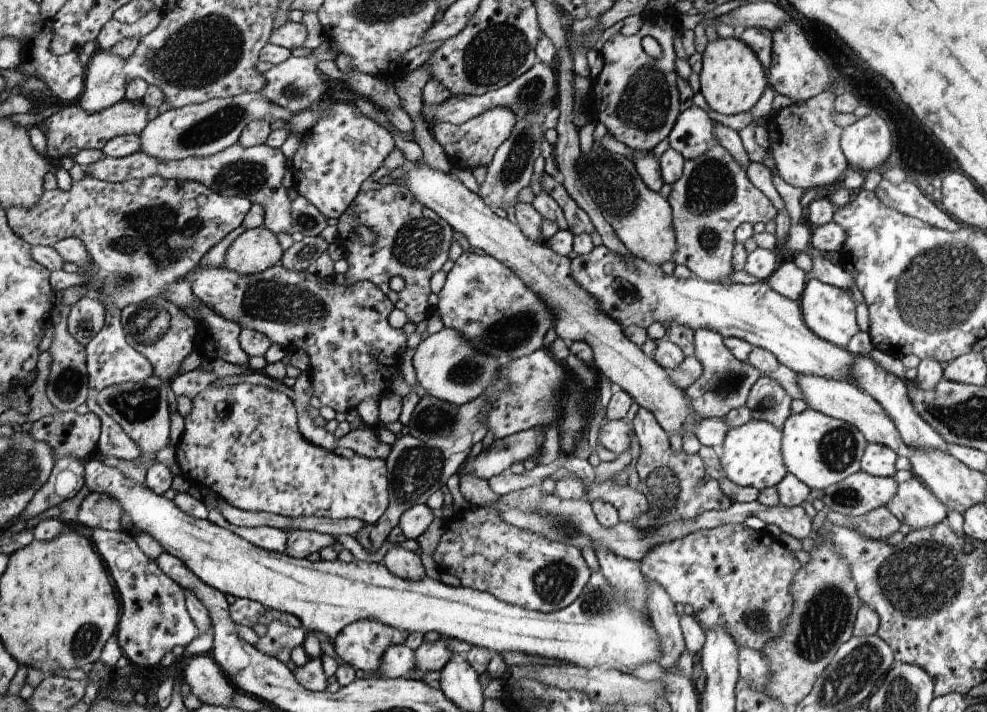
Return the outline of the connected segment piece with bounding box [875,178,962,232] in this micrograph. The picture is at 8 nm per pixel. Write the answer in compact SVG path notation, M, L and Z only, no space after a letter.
M883 178L875 193L884 206L920 218L936 228L958 232L962 226L958 221L952 220L930 196L912 182L902 180L896 184Z

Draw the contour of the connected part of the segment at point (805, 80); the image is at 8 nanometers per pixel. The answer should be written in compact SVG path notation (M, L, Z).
M794 22L773 30L773 62L768 69L769 86L777 94L788 96L794 103L808 101L832 86L827 65L814 50L804 31Z

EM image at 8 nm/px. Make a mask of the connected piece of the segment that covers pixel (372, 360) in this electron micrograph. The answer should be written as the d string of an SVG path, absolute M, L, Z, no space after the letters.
M280 262L258 274L238 274L228 270L225 265L213 267L198 264L183 280L188 280L195 296L220 316L236 322L241 328L265 334L285 349L292 346L294 352L300 348L305 350L309 355L314 394L322 405L336 412L347 413L357 409L365 399L378 403L391 390L393 376L401 363L400 348L406 346L408 336L402 328L390 326L388 316L396 305L373 282L339 285L333 277L322 278L316 272L286 270L280 266Z

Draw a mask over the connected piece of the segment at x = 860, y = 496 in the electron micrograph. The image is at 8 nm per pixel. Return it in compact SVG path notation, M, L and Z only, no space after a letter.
M860 470L848 476L842 482L828 486L828 488L811 489L810 495L812 499L822 500L834 512L840 512L840 514L848 517L859 517L870 512L870 510L874 510L874 508L878 508L878 506L886 506L890 502L890 498L896 494L897 488L898 483L896 483L894 477L876 477Z

